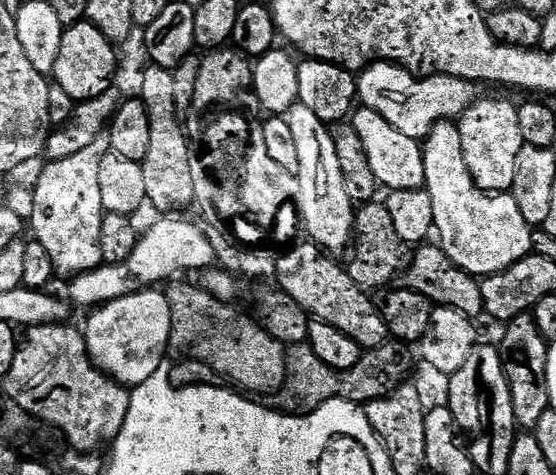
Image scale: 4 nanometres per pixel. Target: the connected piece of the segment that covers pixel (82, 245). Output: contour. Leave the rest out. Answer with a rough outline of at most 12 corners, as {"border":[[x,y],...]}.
{"border":[[105,130],[47,162],[28,227],[69,281],[103,266]]}

